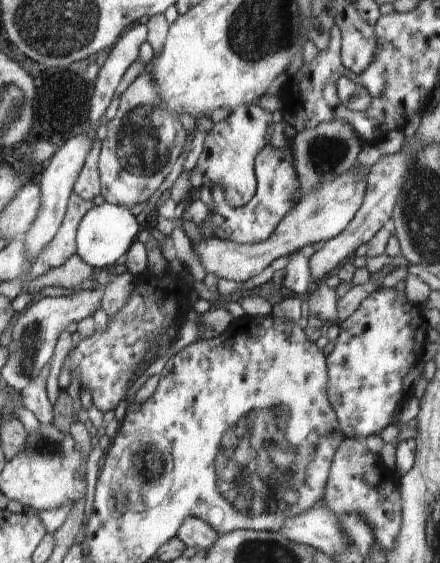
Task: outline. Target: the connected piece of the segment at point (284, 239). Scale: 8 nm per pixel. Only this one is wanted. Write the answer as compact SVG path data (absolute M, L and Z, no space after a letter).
M353 166L346 173L338 175L336 179L322 181L316 189L304 188L298 203L276 225L274 233L260 244L240 244L216 237L210 237L210 239L200 237L198 241L191 241L192 249L206 273L244 283L262 273L280 257L290 257L306 245L322 243L338 237L362 207L367 185L367 175L364 173L366 173L364 169L356 171L356 167Z

